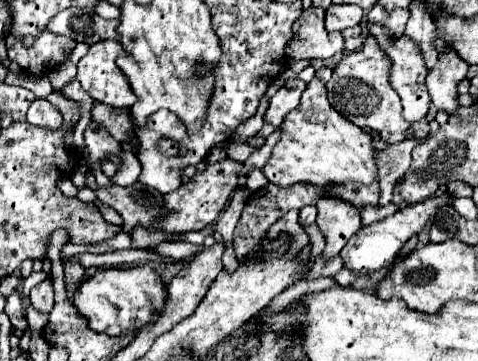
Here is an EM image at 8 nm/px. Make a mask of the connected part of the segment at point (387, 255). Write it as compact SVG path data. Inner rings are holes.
M446 192L442 196L432 196L432 198L426 198L426 200L418 202L418 204L410 204L404 210L398 210L394 216L388 216L388 218L384 218L380 222L374 222L374 224L362 228L358 234L354 234L348 240L348 244L340 252L340 256L344 260L344 266L350 268L352 272L360 274L360 276L366 276L368 272L374 272L374 270L380 270L380 268L392 264L394 258L398 256L400 248L406 244L406 240L410 236L420 234L424 230L424 226L434 218L434 214L440 208L448 206L450 200L454 200L454 196L450 192Z

